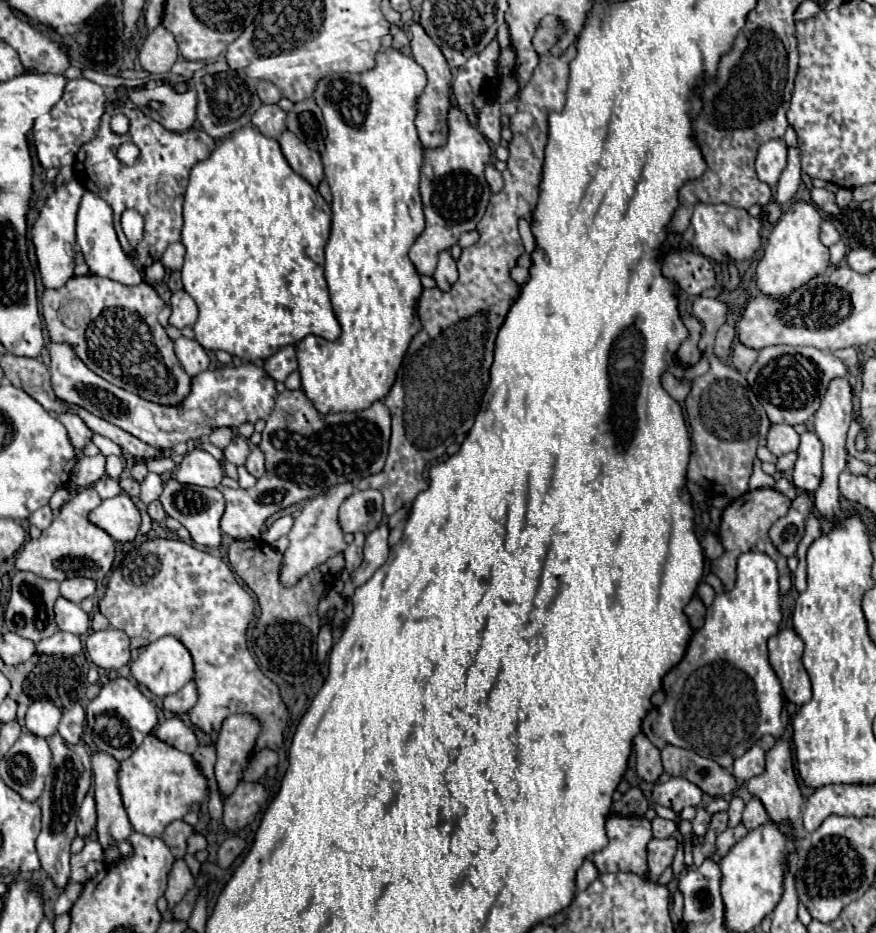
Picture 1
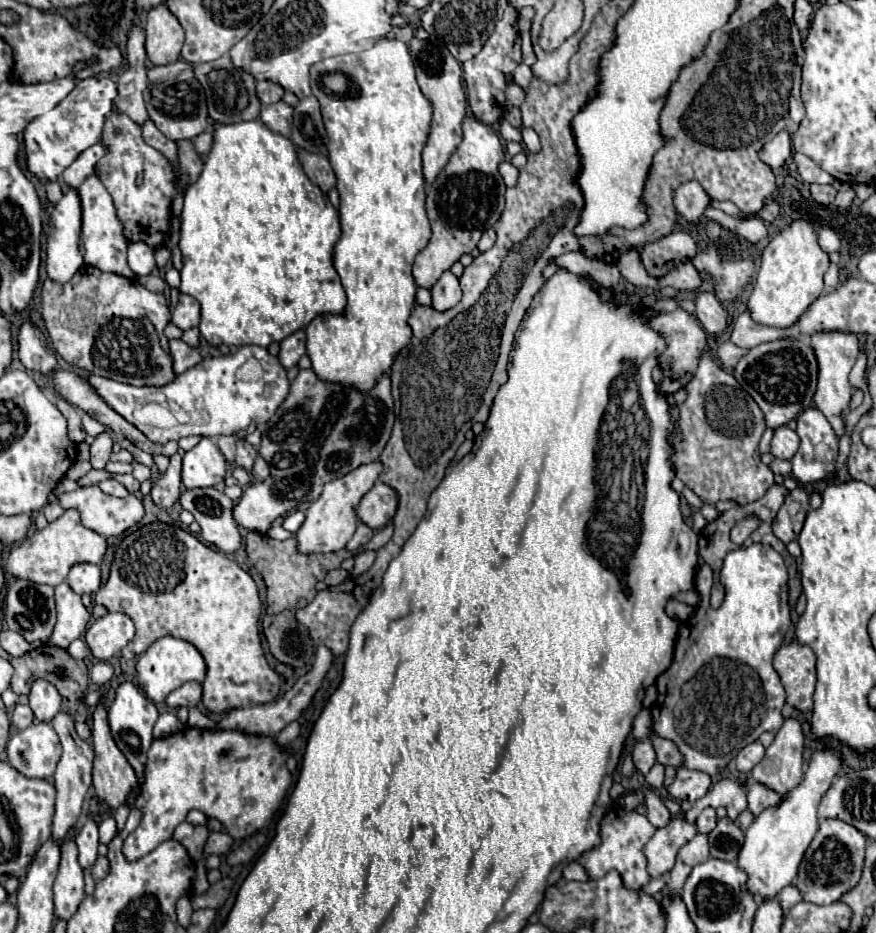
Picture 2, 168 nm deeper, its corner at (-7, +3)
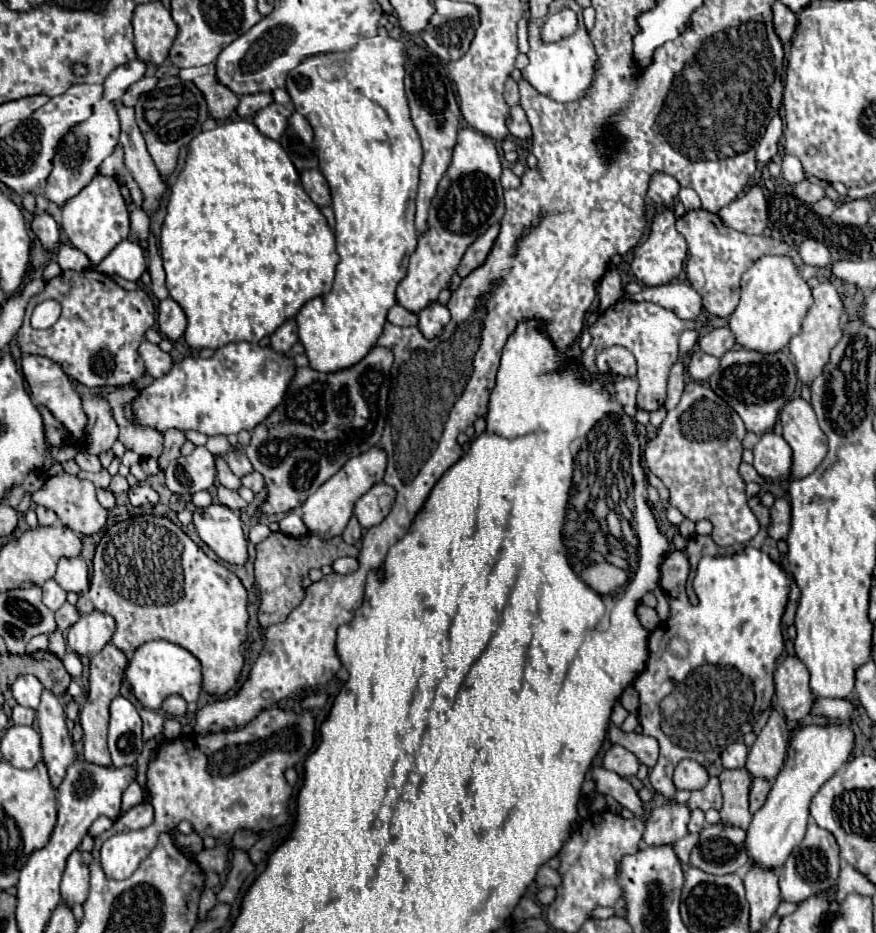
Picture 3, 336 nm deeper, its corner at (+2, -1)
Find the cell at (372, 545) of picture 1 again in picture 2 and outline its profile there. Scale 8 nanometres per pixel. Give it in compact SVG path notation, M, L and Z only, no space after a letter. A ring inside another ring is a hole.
M365 550L365 552L357 554L357 556L355 556L355 568L353 568L353 574L355 574L355 576L363 574L363 572L373 564L373 560L375 560L375 552L371 552L371 550Z

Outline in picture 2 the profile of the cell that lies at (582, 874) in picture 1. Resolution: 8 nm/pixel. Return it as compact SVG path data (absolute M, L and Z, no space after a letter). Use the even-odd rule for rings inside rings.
M569 862L569 864L561 870L561 878L563 878L563 880L577 880L577 882L589 880L587 874L585 874L585 870L583 870L581 864L577 864L577 862Z

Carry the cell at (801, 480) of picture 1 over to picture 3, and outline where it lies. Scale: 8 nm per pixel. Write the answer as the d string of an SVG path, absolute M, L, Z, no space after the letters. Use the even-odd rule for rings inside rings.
M794 398L782 408L780 422L784 428L784 440L792 448L792 468L786 474L786 478L806 478L826 458L826 434L822 432L812 406L802 398Z

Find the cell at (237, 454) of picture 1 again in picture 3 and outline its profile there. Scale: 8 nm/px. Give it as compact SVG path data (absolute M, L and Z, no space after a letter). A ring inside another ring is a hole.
M232 448L232 450L226 454L226 462L228 462L230 470L232 470L238 478L242 478L242 476L246 476L246 474L250 474L250 472L254 470L252 464L250 464L250 460L246 458L246 454L240 452L240 450L236 450L236 448Z

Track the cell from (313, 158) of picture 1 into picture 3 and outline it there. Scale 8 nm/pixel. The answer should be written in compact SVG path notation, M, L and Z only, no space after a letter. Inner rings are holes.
M318 168L300 172L300 180L302 180L302 186L304 186L306 194L312 198L314 204L318 204L320 208L330 204L330 188L328 188L326 178L320 174Z

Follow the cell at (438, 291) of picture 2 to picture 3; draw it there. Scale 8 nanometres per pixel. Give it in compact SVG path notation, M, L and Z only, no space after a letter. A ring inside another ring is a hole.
M438 300L430 302L424 310L418 312L420 320L418 320L418 328L426 338L434 338L438 336L438 332L442 332L442 328L448 324L450 320L450 312L444 304L440 304Z

